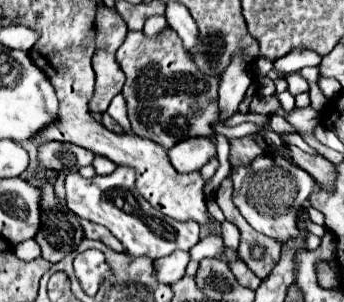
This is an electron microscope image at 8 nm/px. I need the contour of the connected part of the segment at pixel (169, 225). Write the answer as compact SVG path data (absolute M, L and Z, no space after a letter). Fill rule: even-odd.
M117 167L111 175L95 175L83 179L79 173L65 175L67 205L81 219L107 227L127 249L127 255L147 255L151 259L165 257L177 249L189 251L199 241L199 225L195 221L173 221L159 213L151 203L145 201L135 189L135 175L127 167Z

